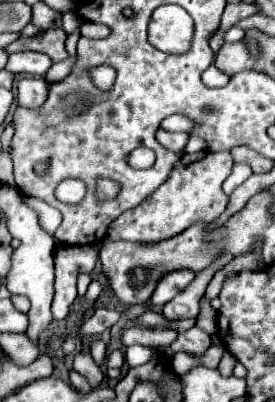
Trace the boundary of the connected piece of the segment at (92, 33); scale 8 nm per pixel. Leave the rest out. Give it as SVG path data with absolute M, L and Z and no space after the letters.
M86 21L81 26L81 35L90 39L105 39L109 35L109 29L105 25L98 25Z

